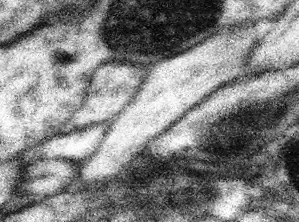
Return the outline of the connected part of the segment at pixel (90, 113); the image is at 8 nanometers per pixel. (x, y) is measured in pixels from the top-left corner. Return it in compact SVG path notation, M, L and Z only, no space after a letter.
M108 61L108 64L100 66L100 68L92 74L82 106L80 106L80 109L77 109L77 111L72 114L72 117L70 117L70 120L62 126L60 132L58 132L58 136L67 135L78 129L84 129L84 127L88 127L88 125L98 125L99 123L104 123L104 121L106 121L106 123L112 121L118 113L124 111L123 109L126 105L134 101L136 93L140 91L140 87L142 87L142 84L146 81L146 77L148 77L148 70L146 67L136 68L136 66L127 62L119 63Z

